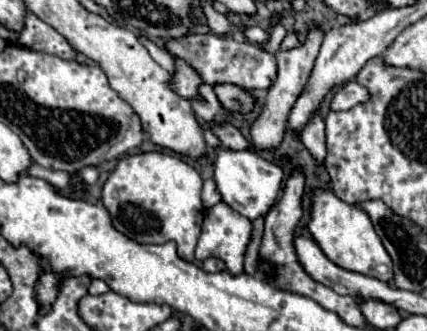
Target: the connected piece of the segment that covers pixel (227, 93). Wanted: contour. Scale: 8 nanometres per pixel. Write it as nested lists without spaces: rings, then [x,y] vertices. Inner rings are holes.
[[[217,85],[215,89],[221,105],[229,111],[251,111],[253,99],[237,85]]]

